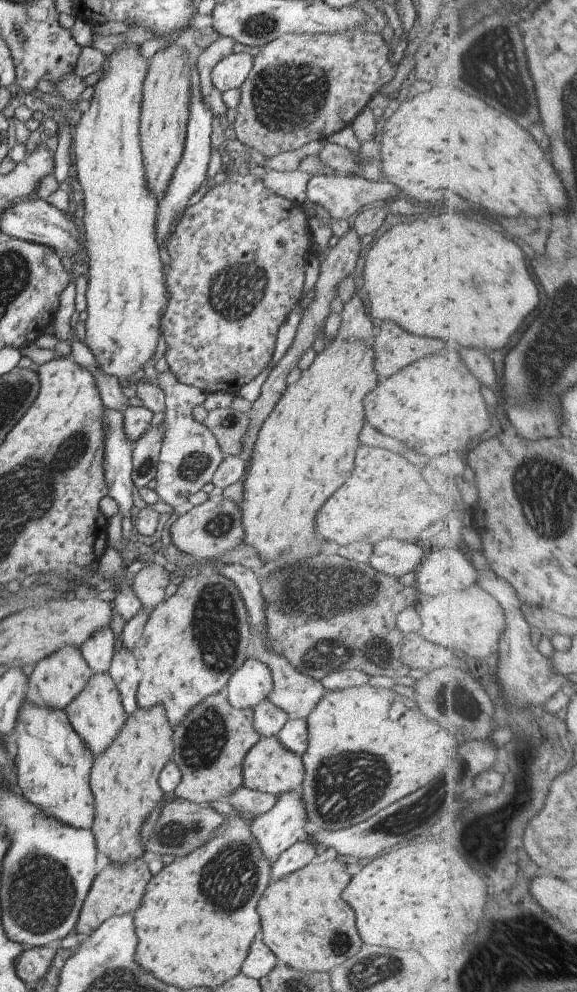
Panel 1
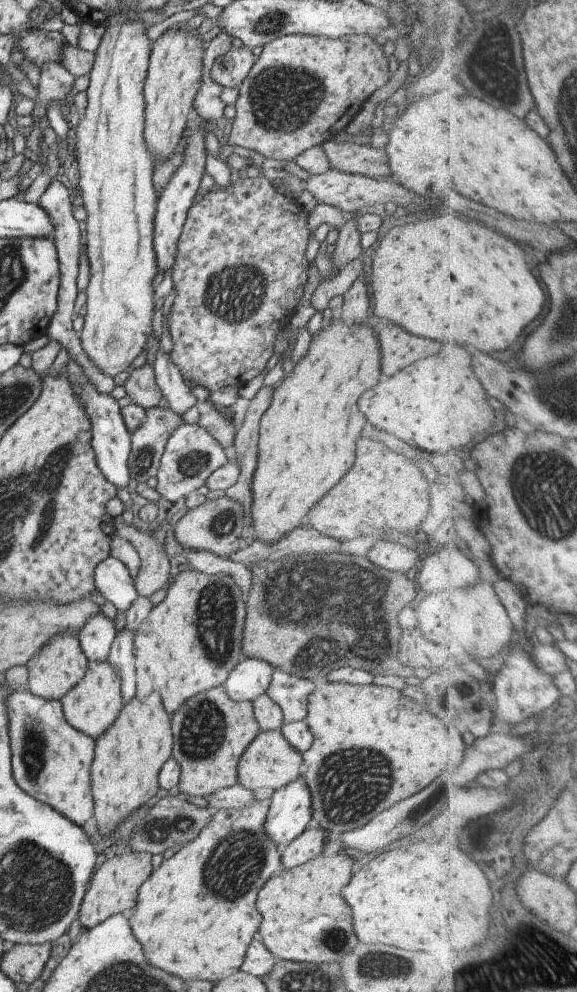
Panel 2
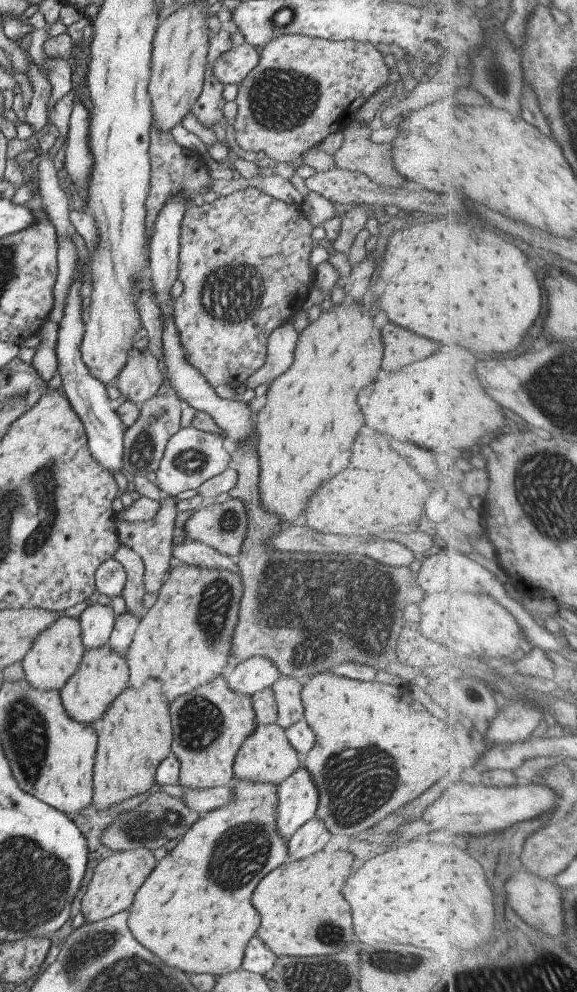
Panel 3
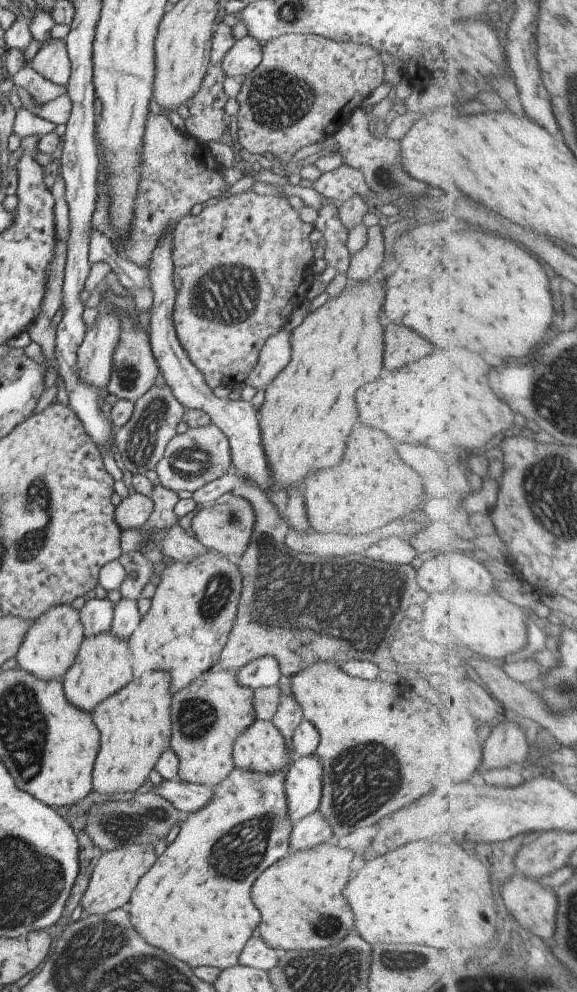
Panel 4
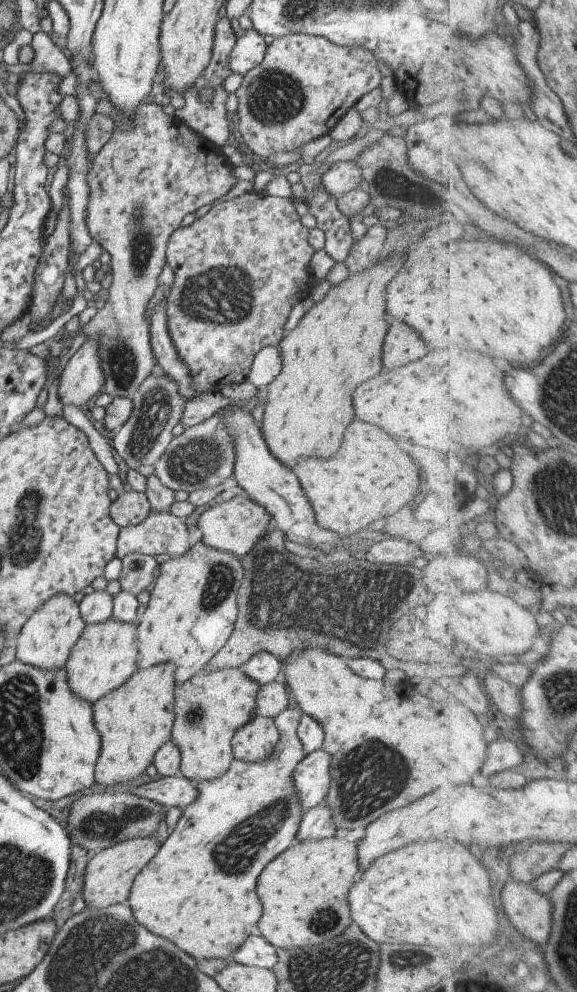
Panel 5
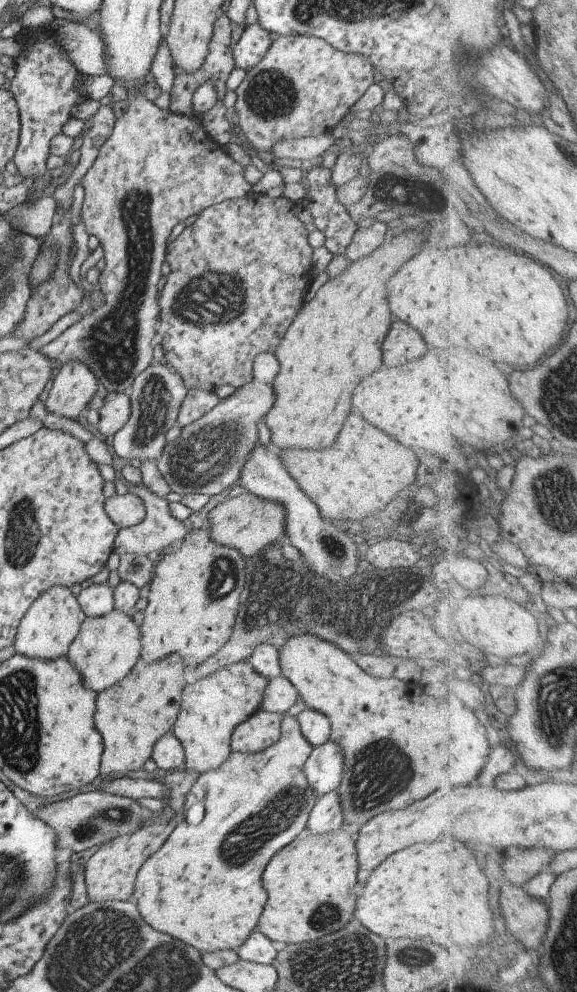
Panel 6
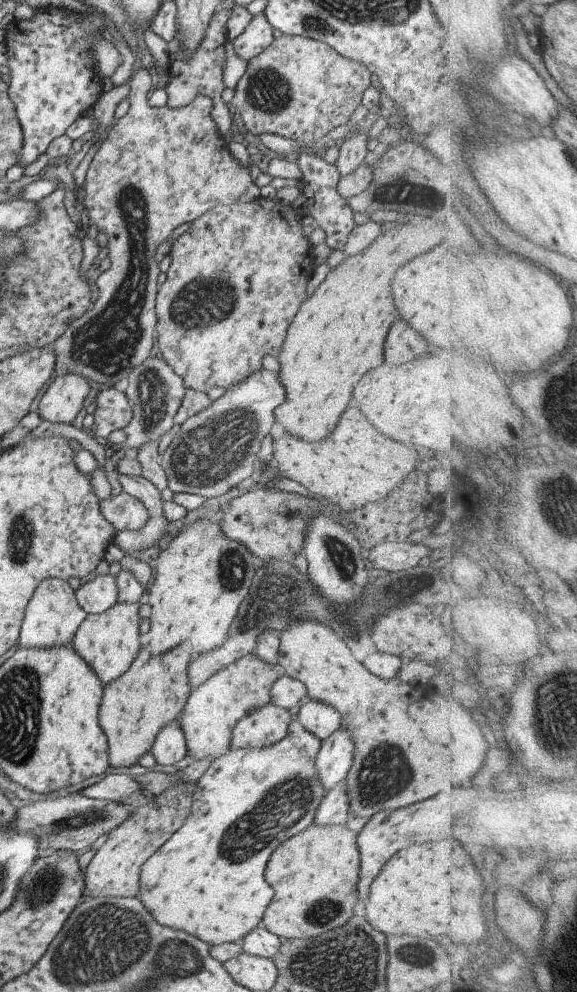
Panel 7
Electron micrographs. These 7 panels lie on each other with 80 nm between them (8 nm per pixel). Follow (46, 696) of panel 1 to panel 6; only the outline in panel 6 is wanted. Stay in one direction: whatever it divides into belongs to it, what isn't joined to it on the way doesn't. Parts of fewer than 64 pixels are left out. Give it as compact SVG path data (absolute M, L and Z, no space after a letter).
M50 586L33 599L20 618L12 644L14 652L34 659L54 659L63 656L68 651L71 641L77 636L84 617L77 599L67 587Z

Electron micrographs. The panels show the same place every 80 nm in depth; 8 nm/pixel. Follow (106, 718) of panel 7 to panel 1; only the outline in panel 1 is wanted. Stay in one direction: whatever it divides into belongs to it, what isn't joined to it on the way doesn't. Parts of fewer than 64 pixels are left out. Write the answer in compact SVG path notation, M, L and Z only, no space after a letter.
M153 705L148 709L137 707L130 715L126 714L116 737L107 749L103 749L94 759L88 774L88 785L94 800L94 817L91 832L99 851L101 863L120 865L132 861L135 857L148 855L144 850L144 840L139 839L138 830L143 819L163 797L158 785L158 772L170 760L173 752L172 728L161 710L161 705Z

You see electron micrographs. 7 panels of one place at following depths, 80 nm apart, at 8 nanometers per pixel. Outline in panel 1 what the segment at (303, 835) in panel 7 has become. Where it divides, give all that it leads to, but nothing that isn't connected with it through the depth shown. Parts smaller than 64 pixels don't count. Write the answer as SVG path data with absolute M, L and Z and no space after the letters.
M335 857L324 862L307 863L305 866L290 872L280 879L270 881L264 888L256 904L260 918L259 937L263 944L275 955L278 963L300 971L325 971L345 958L353 956L359 950L359 936L353 926L353 909L341 900L341 890L347 886L346 864Z

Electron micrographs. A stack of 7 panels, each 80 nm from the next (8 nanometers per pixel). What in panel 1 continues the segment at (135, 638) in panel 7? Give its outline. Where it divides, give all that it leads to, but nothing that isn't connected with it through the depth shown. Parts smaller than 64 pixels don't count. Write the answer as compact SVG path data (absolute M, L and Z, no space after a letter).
M107 672L92 673L85 686L68 702L63 711L71 728L85 742L93 759L103 749L108 748L126 717L115 682Z

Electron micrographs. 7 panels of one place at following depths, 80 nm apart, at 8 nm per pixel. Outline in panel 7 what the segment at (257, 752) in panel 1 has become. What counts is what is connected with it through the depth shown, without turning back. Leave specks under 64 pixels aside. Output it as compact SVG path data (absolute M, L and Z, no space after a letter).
M267 703L249 711L235 723L229 748L260 751L280 741L287 734L290 722L289 710Z

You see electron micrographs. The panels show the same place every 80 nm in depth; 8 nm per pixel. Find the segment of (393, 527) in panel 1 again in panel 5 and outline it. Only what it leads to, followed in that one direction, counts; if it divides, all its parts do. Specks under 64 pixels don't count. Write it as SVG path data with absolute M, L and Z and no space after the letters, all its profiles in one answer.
M357 418L345 428L341 446L331 458L299 458L291 470L305 492L316 523L337 534L357 532L375 518L393 514L415 496L419 486L413 458L405 450L401 452L383 430Z

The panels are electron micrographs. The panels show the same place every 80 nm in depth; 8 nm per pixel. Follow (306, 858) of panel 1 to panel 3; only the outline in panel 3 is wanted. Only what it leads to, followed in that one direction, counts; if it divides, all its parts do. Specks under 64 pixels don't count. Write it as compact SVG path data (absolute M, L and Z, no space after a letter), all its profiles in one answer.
M313 817L303 826L299 826L286 842L287 860L301 860L305 856L322 850L330 838L330 833L317 818Z

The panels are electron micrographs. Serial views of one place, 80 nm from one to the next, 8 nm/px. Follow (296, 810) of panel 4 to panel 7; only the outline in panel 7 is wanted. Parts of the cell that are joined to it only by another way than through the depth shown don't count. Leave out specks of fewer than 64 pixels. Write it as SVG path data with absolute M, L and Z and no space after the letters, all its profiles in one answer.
M337 729L322 740L314 763L325 791L344 781L352 761L353 739L345 729Z

